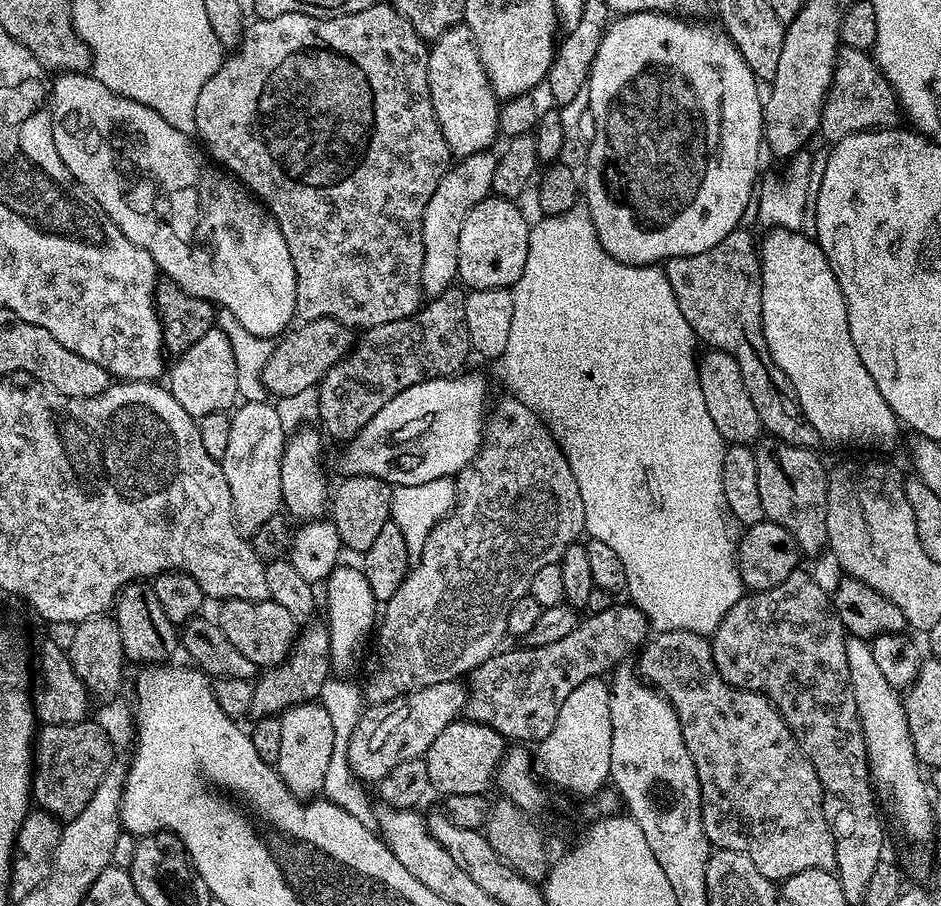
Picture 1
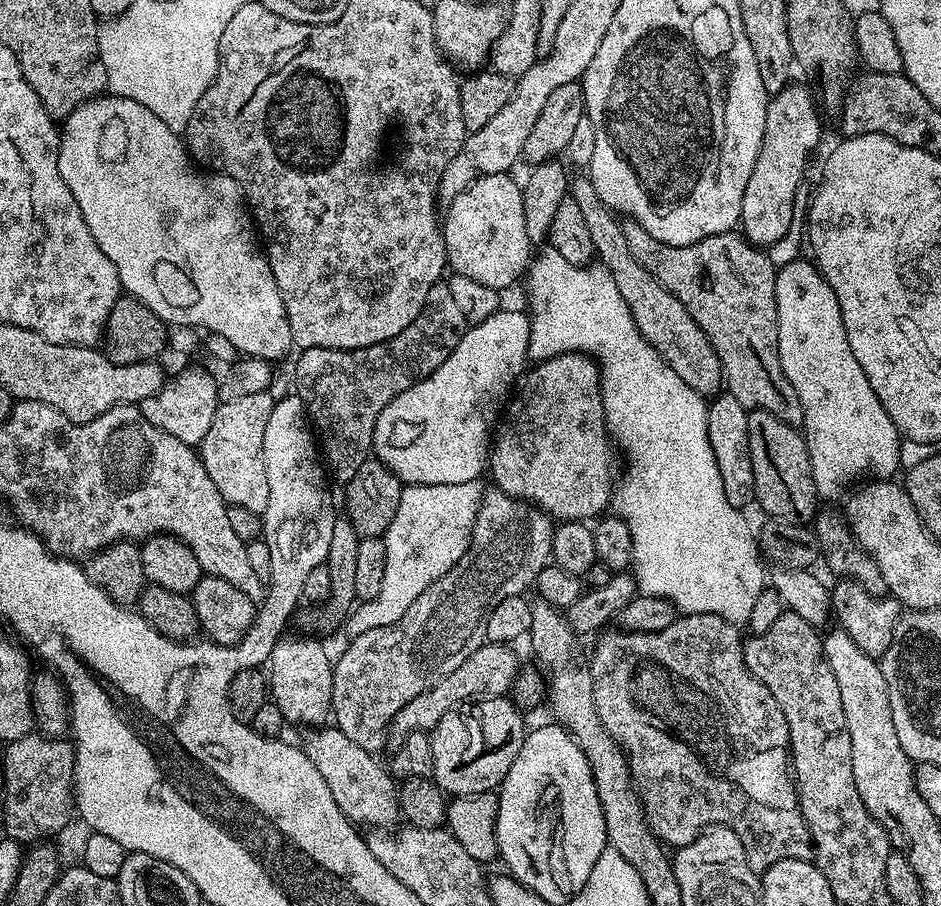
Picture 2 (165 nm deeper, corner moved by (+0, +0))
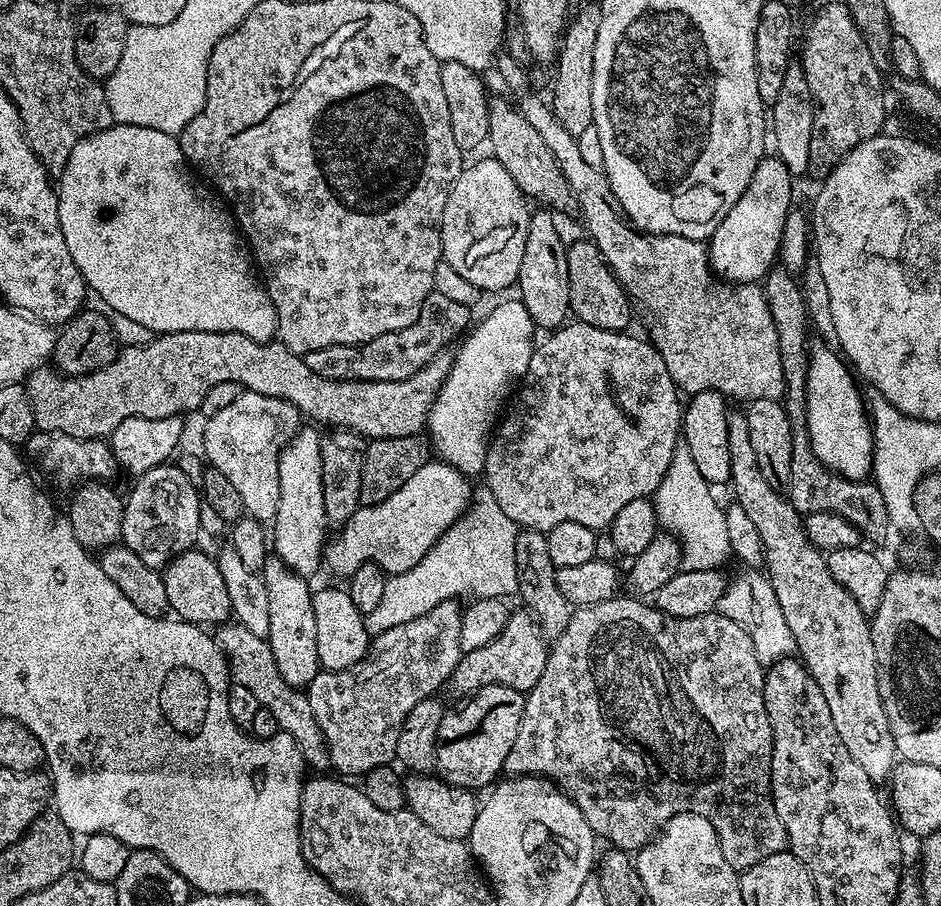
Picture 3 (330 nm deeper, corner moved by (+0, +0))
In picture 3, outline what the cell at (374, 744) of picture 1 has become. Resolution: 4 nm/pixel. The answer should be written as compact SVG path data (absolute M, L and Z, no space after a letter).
M519 611L509 615L502 634L498 634L494 642L486 642L486 646L478 646L478 650L470 650L461 655L447 683L447 687L453 688L460 698L472 696L486 686L506 686L510 690L527 694L538 682L538 678L542 678L542 670L546 670L548 661L549 641L531 612Z

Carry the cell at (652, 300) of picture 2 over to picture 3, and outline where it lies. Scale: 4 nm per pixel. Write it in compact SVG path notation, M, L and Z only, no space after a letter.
M493 95L488 102L488 113L490 114L490 126L488 127L487 143L492 144L491 155L505 166L506 172L510 174L521 192L529 199L540 201L541 205L551 208L555 213L572 214L579 213L577 199L562 174L557 160L546 146L546 142L539 137L538 130L522 118L519 109L510 104L506 99Z

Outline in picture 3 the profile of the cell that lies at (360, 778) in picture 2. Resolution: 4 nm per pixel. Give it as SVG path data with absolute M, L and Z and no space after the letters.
M225 622L215 629L214 639L228 658L228 670L235 683L246 686L254 698L258 698L261 708L270 710L278 722L281 732L290 734L294 742L298 742L298 750L304 756L305 765L312 770L324 770L329 767L328 744L324 741L322 730L314 718L314 710L310 710L307 691L290 686L278 671L278 662L274 662L274 654L267 640L258 638L258 634L250 634L246 626L235 622Z

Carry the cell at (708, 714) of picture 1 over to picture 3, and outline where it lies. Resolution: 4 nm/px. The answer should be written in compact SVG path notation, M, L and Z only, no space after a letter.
M617 594L606 602L579 606L573 611L566 630L555 637L548 649L548 661L546 670L542 670L542 678L538 678L538 682L524 697L518 738L514 738L510 754L506 754L504 772L509 777L535 774L551 780L570 797L578 810L582 810L582 818L590 822L592 833L601 841L609 840L608 844L613 849L635 854L654 839L664 825L670 822L670 818L683 812L693 812L709 817L721 829L729 828L733 838L740 840L740 860L735 861L737 872L758 866L762 858L770 858L770 854L778 854L788 848L788 835L772 801L772 727L764 701L766 668L758 662L754 642L737 620L726 618L719 610L698 614L698 618L674 618L643 599L628 596Z

